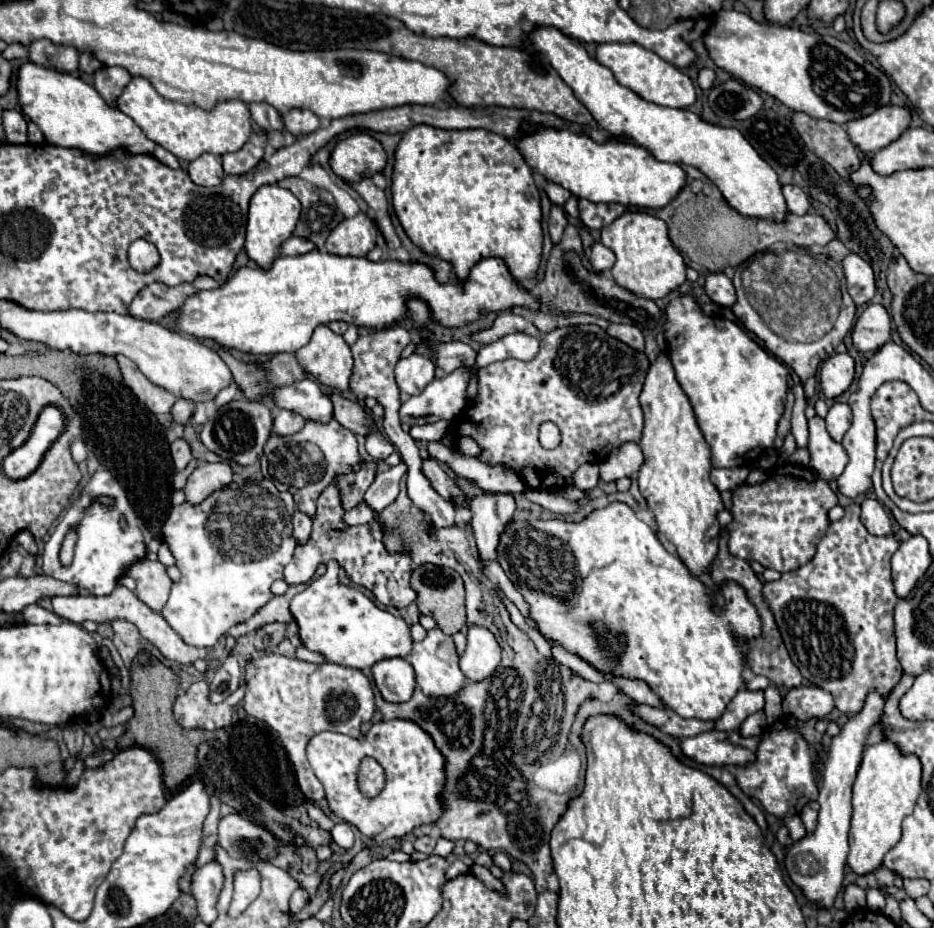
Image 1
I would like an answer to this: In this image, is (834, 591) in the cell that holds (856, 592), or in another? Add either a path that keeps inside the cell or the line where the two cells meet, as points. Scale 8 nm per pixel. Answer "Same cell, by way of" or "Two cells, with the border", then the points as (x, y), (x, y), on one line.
Same cell, by way of (845, 595)

